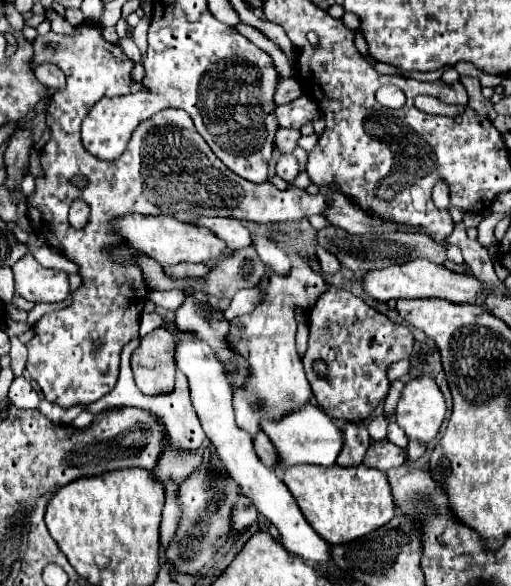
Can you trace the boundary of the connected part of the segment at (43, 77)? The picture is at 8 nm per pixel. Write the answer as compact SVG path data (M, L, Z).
M44 63L44 65L34 69L34 75L46 87L52 87L52 89L64 89L66 87L66 77L64 77L64 73L56 65Z

